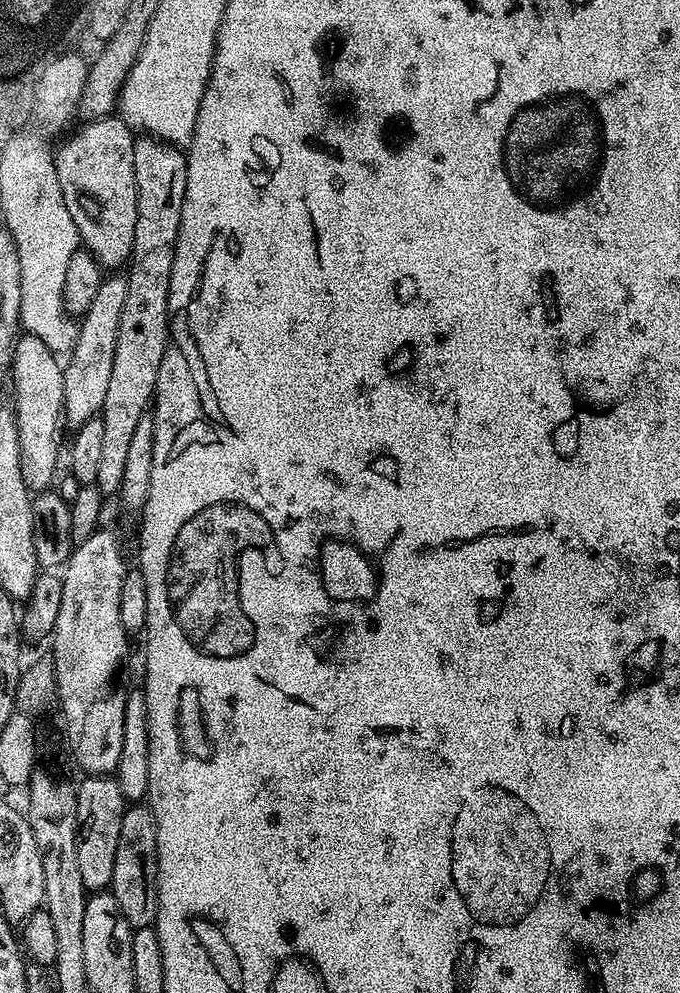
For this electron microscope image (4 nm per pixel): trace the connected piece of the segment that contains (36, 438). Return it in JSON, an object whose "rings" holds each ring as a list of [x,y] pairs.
{"rings":[[[24,334],[16,341],[10,384],[16,387],[14,411],[21,442],[22,477],[32,494],[47,492],[53,487],[57,479],[56,467],[60,464],[64,370],[61,361],[56,360],[59,360],[57,353],[52,352],[50,346],[42,342],[42,338]]]}

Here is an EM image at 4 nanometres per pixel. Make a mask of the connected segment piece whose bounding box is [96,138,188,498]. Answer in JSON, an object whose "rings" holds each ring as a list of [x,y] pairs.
{"rings":[[[155,138],[137,139],[134,143],[134,182],[136,183],[136,225],[134,246],[127,273],[126,306],[114,350],[114,370],[110,370],[110,387],[102,419],[106,426],[104,449],[96,484],[105,497],[119,493],[126,474],[126,457],[138,422],[149,411],[156,394],[158,370],[164,351],[170,343],[170,278],[174,270],[174,256],[178,242],[182,208],[186,198],[188,157],[177,145]]]}

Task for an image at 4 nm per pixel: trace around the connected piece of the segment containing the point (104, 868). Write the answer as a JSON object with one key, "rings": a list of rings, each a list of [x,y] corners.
{"rings":[[[85,775],[80,788],[75,789],[76,837],[78,838],[78,870],[84,887],[89,890],[104,890],[112,883],[114,854],[118,854],[118,830],[122,830],[122,814],[126,801],[120,783],[111,775]]]}

